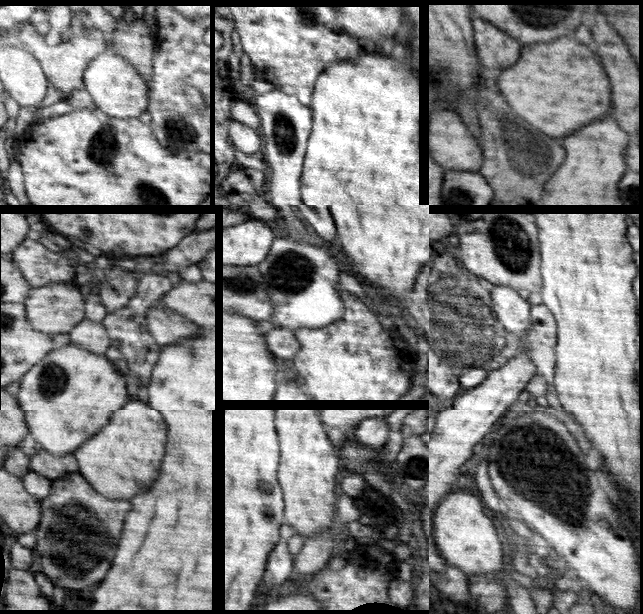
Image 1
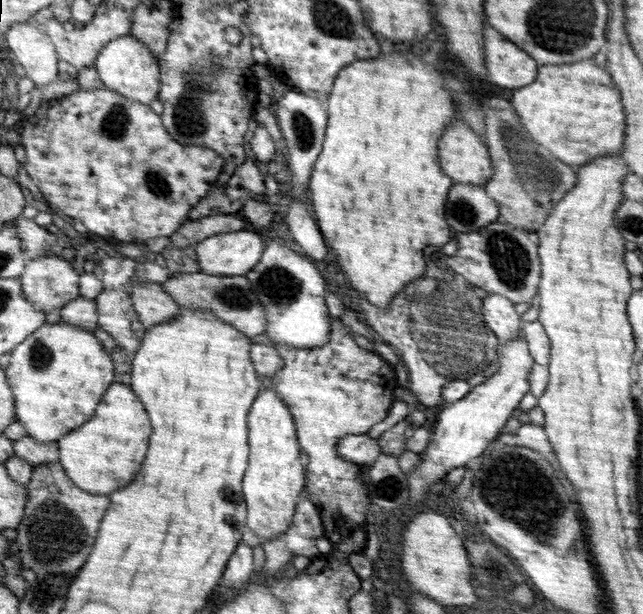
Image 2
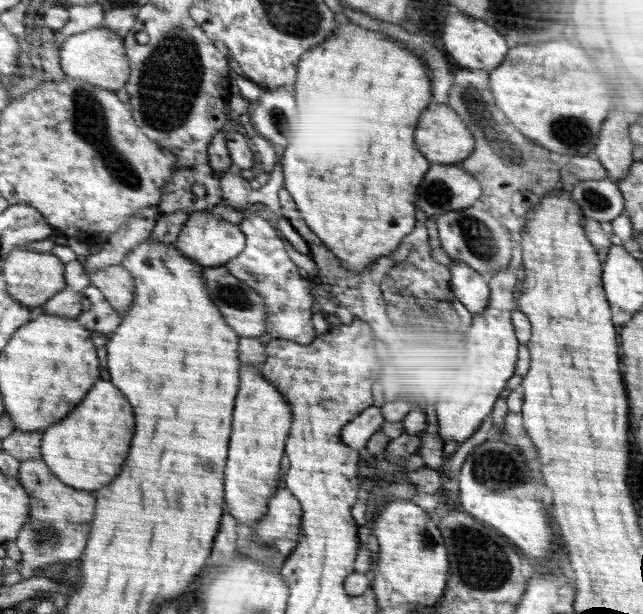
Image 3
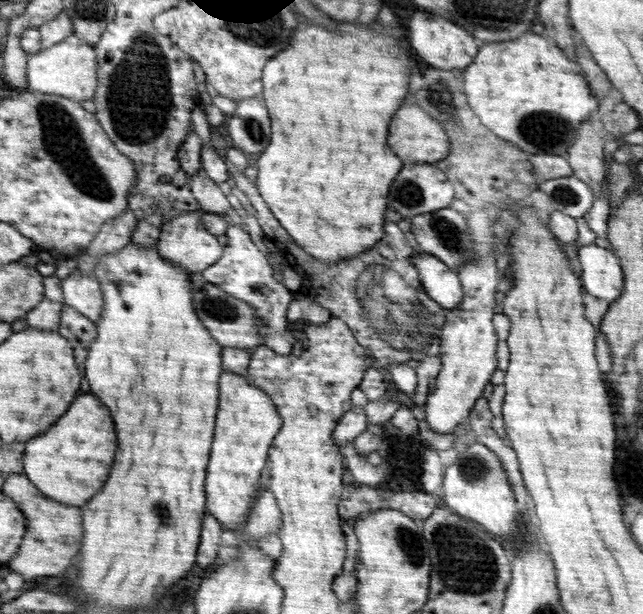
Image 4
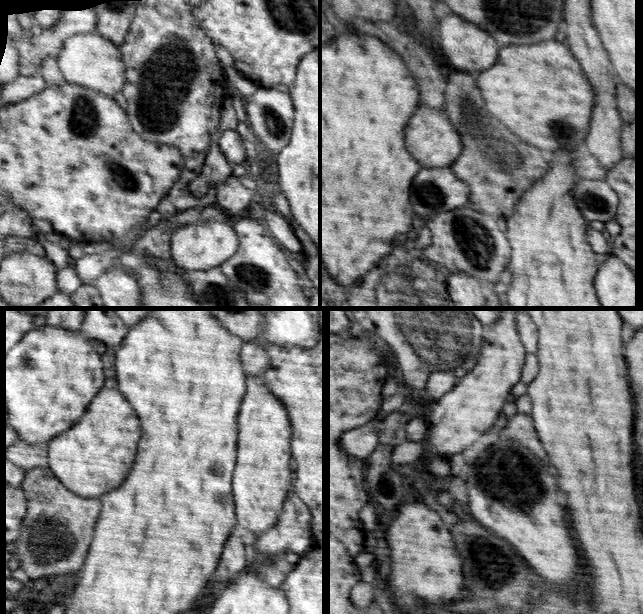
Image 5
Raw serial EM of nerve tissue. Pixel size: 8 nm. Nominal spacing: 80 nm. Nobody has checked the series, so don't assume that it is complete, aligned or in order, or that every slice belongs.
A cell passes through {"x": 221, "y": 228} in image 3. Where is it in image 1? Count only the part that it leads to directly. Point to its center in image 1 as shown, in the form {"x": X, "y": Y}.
{"x": 247, "y": 244}

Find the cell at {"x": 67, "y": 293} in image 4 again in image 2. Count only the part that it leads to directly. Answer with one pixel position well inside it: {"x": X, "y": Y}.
{"x": 152, "y": 305}

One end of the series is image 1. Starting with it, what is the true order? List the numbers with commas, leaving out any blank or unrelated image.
1, 2, 5, 3, 4

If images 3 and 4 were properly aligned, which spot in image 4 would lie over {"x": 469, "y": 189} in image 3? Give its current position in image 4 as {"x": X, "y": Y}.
{"x": 442, "y": 192}

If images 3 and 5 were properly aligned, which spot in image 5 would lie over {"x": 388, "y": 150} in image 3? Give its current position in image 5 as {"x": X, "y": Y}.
{"x": 380, "y": 148}

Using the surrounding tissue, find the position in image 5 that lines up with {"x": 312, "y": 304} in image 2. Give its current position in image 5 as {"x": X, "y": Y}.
{"x": 286, "y": 297}

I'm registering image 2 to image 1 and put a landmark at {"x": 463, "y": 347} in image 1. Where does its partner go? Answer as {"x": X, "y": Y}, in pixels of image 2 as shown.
{"x": 455, "y": 360}

